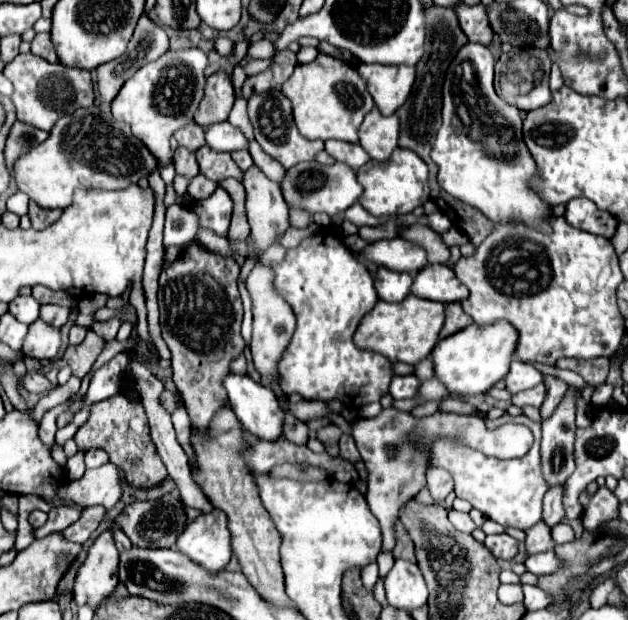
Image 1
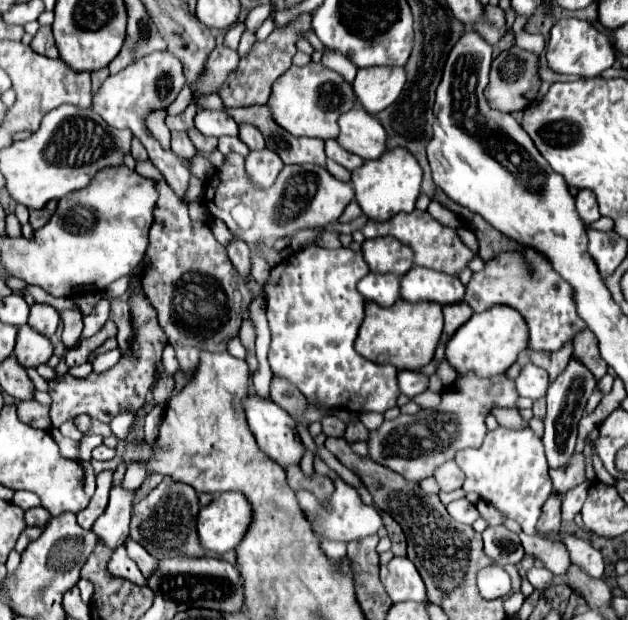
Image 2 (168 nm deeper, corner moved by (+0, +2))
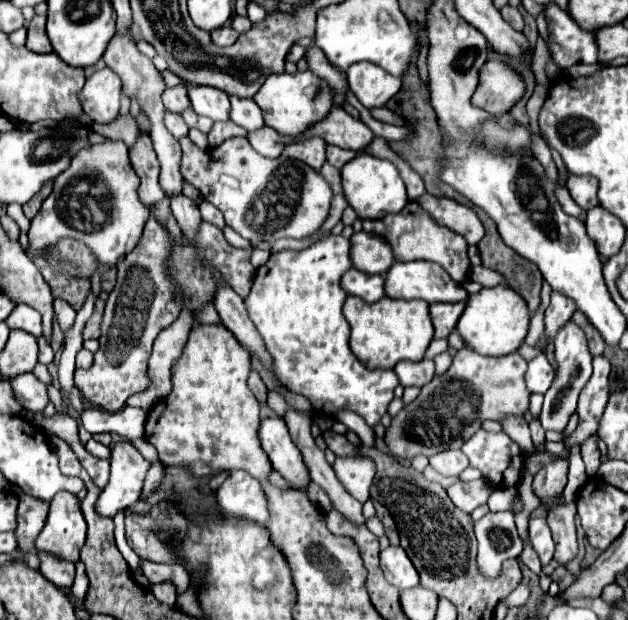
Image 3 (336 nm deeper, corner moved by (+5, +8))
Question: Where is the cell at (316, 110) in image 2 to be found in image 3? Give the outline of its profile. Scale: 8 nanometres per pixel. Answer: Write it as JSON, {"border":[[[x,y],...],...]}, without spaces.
{"border":[[[311,70],[297,72],[297,74],[283,72],[283,74],[267,76],[265,84],[259,88],[259,92],[253,96],[253,100],[263,110],[263,118],[269,128],[277,130],[283,136],[299,136],[329,114],[329,110],[335,104],[333,102],[335,92],[327,80],[315,76]]]}

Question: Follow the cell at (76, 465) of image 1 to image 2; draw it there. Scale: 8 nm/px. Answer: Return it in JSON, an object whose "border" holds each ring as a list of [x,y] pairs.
{"border":[[[84,436],[82,440],[80,440],[80,458],[84,458],[84,460],[92,460],[92,450],[98,446],[98,444],[102,444],[102,436]]]}

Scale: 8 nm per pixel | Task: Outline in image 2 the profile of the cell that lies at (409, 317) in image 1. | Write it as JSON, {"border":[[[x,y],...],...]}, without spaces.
{"border":[[[398,300],[390,308],[366,302],[364,322],[356,338],[356,352],[378,364],[392,364],[396,370],[420,370],[434,358],[442,334],[442,306],[436,302],[406,302]]]}

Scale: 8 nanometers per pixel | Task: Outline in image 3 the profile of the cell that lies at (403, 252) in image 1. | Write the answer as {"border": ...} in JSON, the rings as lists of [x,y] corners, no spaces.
{"border":[[[357,232],[351,236],[351,262],[361,272],[385,274],[395,262],[395,256],[389,242],[381,236]]]}

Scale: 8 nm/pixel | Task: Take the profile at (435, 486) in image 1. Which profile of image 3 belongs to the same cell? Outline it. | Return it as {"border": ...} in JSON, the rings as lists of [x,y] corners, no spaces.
{"border":[[[445,450],[431,456],[429,464],[443,476],[459,476],[469,466],[469,460],[461,450]]]}

